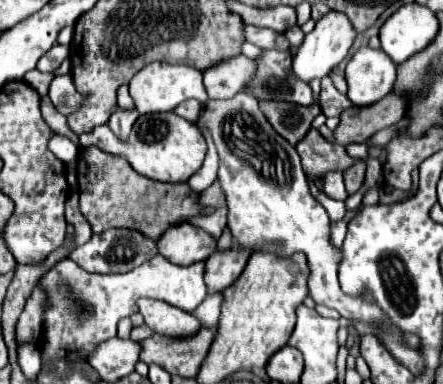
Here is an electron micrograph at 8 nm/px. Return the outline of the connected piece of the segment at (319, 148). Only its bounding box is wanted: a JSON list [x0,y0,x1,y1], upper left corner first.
[296,128,358,176]

